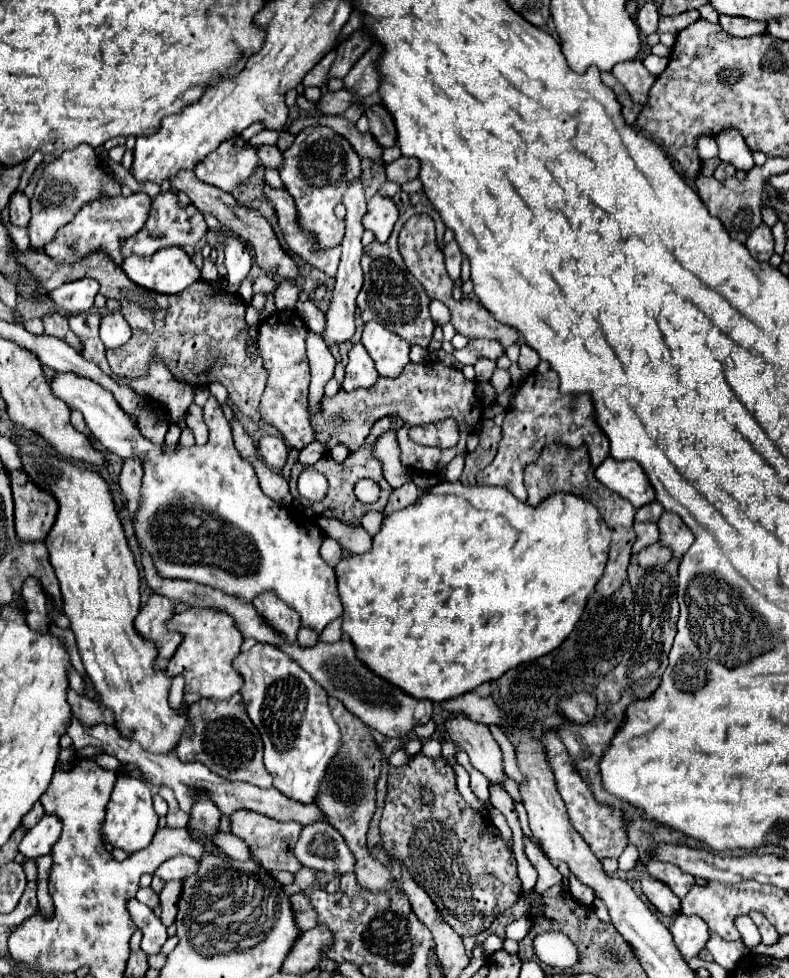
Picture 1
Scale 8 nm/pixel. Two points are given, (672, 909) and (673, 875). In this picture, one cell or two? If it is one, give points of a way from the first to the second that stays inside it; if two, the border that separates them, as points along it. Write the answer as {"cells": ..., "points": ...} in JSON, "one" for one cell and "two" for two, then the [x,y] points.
{"cells":"two","points":[[644,872],[649,873],[652,877],[657,878],[657,880],[661,879],[673,891],[673,894],[676,894],[677,898],[681,899]]}

